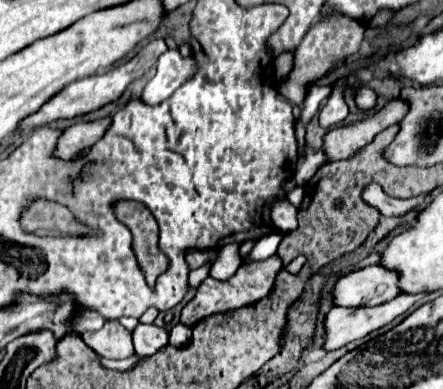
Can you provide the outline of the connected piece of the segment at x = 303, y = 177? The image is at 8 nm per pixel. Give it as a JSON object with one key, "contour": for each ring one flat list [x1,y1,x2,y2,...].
{"contour":[[302,147,302,157,298,157,296,163,296,173,294,179,298,185,304,185,306,181,310,181,312,173,318,171,320,165,324,165,326,157,322,149,310,149,310,147]]}

